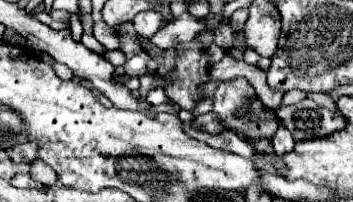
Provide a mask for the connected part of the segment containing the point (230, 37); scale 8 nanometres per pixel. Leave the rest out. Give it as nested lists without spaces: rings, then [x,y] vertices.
[[[220,23],[220,27],[214,29],[214,43],[222,49],[230,49],[232,41],[234,41],[234,31],[230,23]]]

